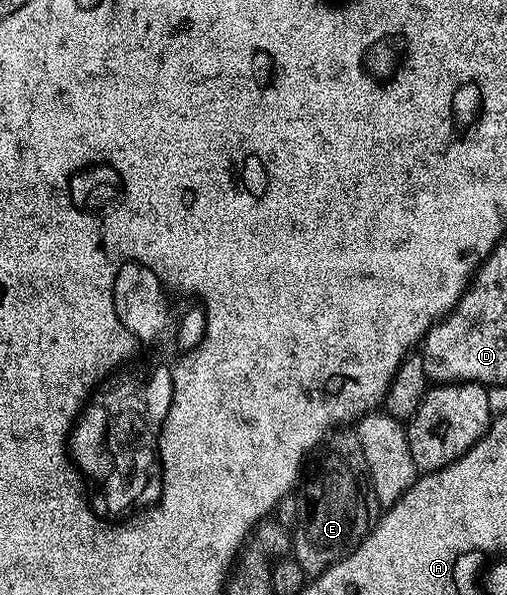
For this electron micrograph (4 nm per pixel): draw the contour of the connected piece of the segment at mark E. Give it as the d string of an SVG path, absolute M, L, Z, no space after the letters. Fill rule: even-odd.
M332 431L325 436L324 440L308 454L306 464L303 466L300 480L294 490L295 497L298 500L298 515L294 528L291 530L292 535L292 552L291 556L301 565L302 571L307 575L319 575L325 573L334 563L338 563L343 557L347 557L363 543L365 537L368 536L370 528L370 520L368 521L368 501L370 502L368 464L366 463L366 455L362 455L362 443L358 443L355 432L340 433L344 431Z

